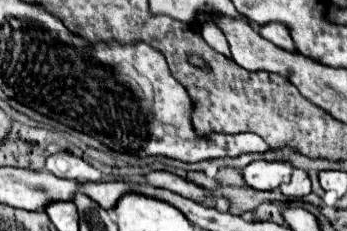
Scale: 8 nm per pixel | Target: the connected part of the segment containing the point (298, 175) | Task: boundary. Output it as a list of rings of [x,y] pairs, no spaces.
[[[292,170],[292,178],[290,178],[290,182],[288,184],[282,184],[280,188],[278,188],[284,196],[288,196],[288,198],[300,198],[300,196],[306,196],[306,194],[310,194],[310,178],[308,178],[308,174],[304,172],[304,170]]]

